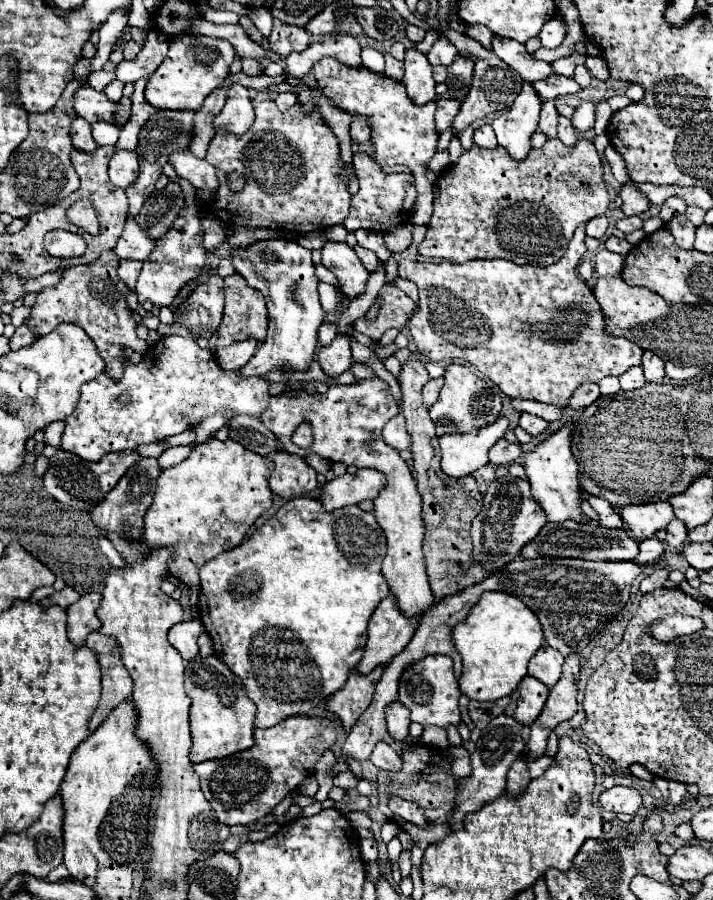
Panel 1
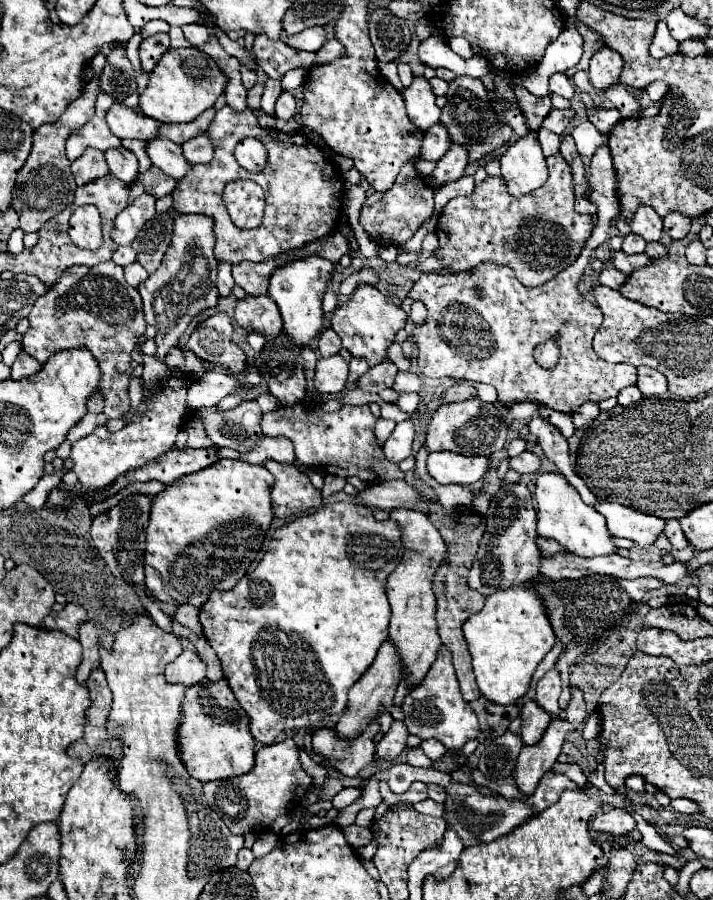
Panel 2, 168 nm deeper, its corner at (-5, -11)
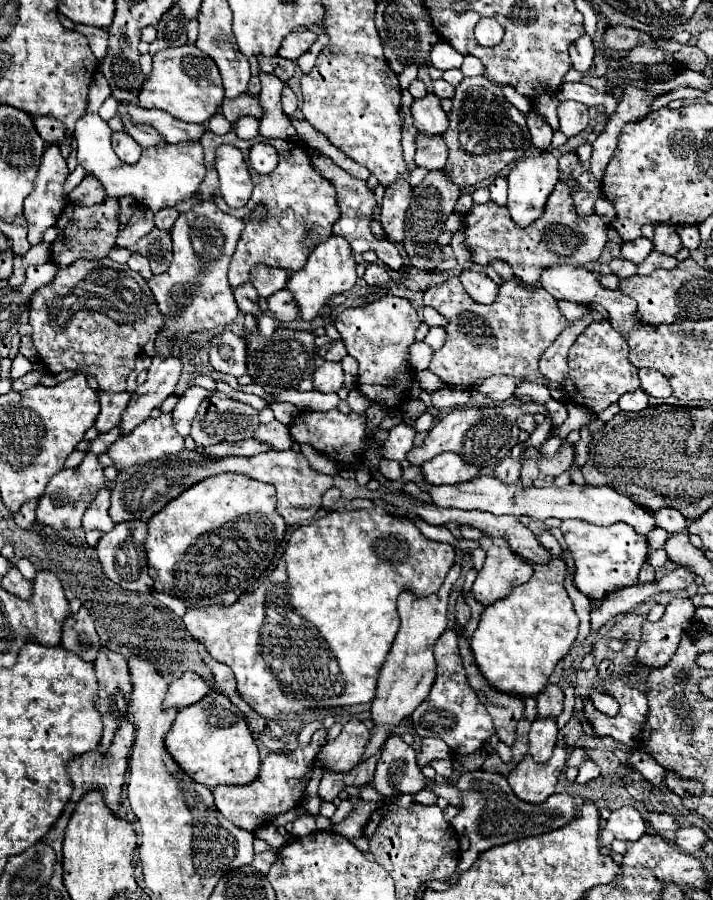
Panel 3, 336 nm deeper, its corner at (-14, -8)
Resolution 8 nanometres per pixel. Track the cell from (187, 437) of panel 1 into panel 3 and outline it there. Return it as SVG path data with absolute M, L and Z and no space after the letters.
M279 421L259 425L257 439L269 443L273 449L291 449L291 443L293 443L289 437L289 429L285 425L281 425Z

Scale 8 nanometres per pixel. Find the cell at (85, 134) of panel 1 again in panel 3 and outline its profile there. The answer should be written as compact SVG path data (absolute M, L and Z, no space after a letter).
M87 177L83 179L71 193L69 193L69 201L75 205L97 205L105 199L103 195L103 185L99 185L99 181L95 177Z

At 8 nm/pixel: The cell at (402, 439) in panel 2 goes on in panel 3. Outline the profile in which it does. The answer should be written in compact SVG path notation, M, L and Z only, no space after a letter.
M401 423L397 427L393 427L387 435L387 439L381 445L381 455L385 459L393 459L393 461L403 461L405 455L411 451L413 447L413 437L415 437L415 429Z

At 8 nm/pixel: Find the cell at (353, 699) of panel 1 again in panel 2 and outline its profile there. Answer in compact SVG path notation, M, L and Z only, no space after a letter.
M372 720L366 730L350 740L336 736L336 728L314 730L312 746L314 752L330 758L330 764L338 768L346 776L358 776L362 768L366 768L374 760L374 736L380 732L380 724Z

